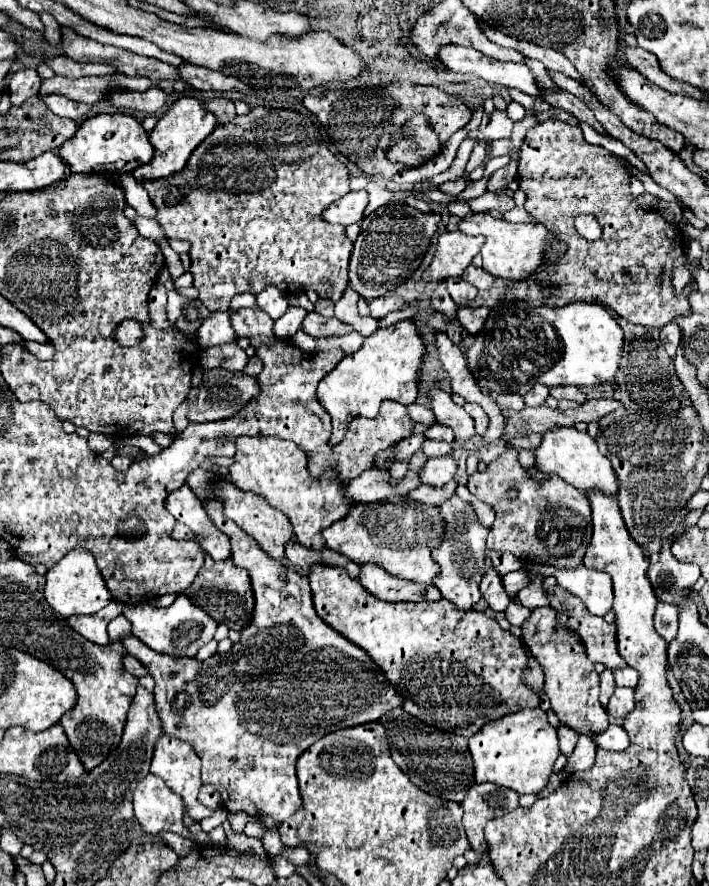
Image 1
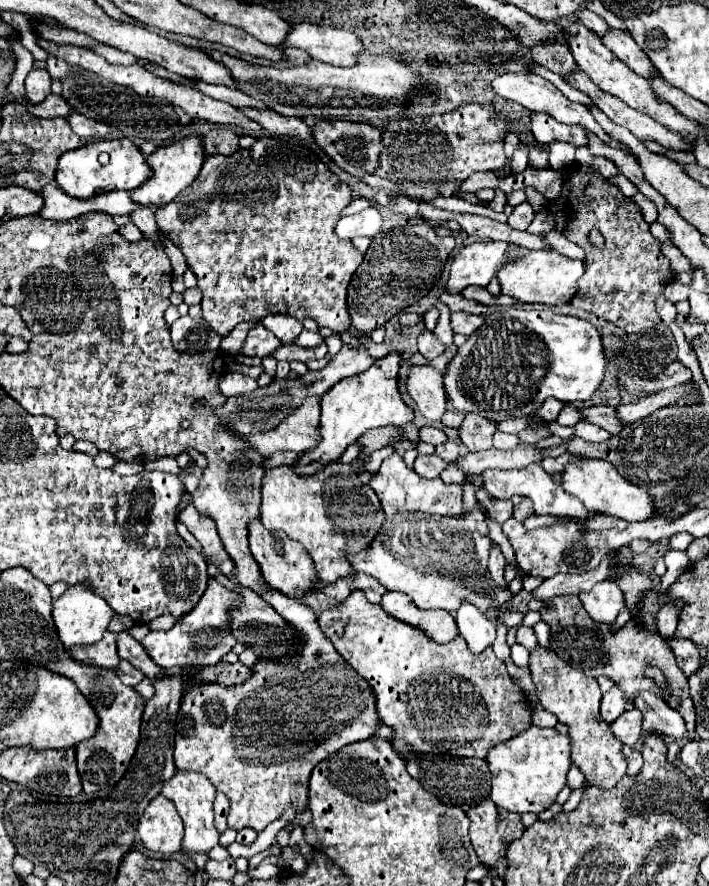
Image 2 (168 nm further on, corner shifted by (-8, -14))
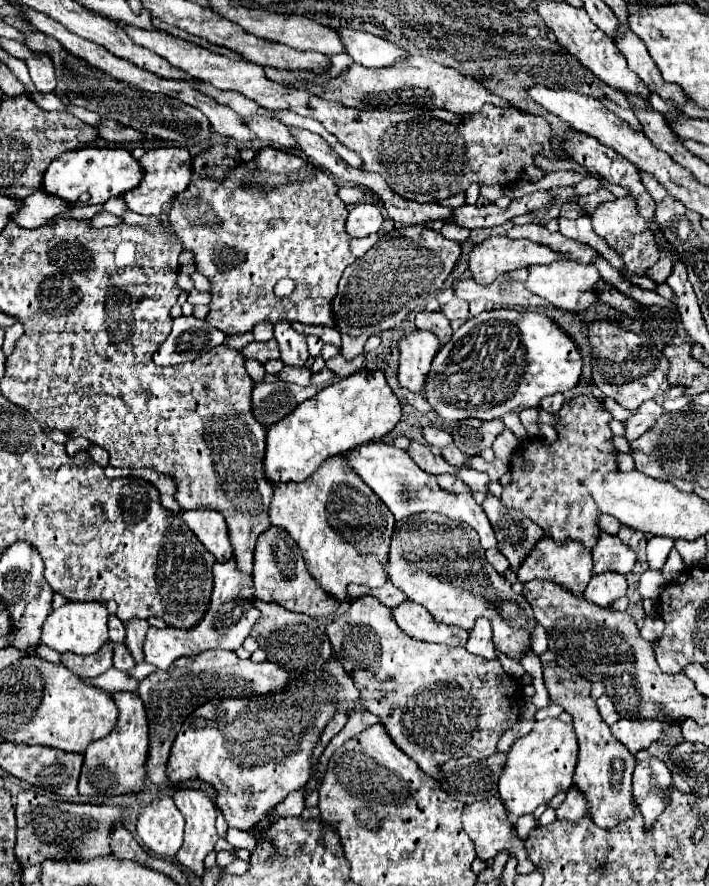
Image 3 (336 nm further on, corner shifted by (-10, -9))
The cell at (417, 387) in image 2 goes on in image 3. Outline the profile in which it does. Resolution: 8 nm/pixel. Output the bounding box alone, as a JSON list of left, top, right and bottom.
[397,331,441,395]

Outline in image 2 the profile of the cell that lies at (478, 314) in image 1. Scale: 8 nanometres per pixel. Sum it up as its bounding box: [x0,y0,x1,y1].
[451,312,483,336]

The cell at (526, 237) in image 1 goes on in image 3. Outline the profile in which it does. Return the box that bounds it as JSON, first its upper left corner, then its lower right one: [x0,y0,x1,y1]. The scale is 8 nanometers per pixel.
[525,259,601,311]

